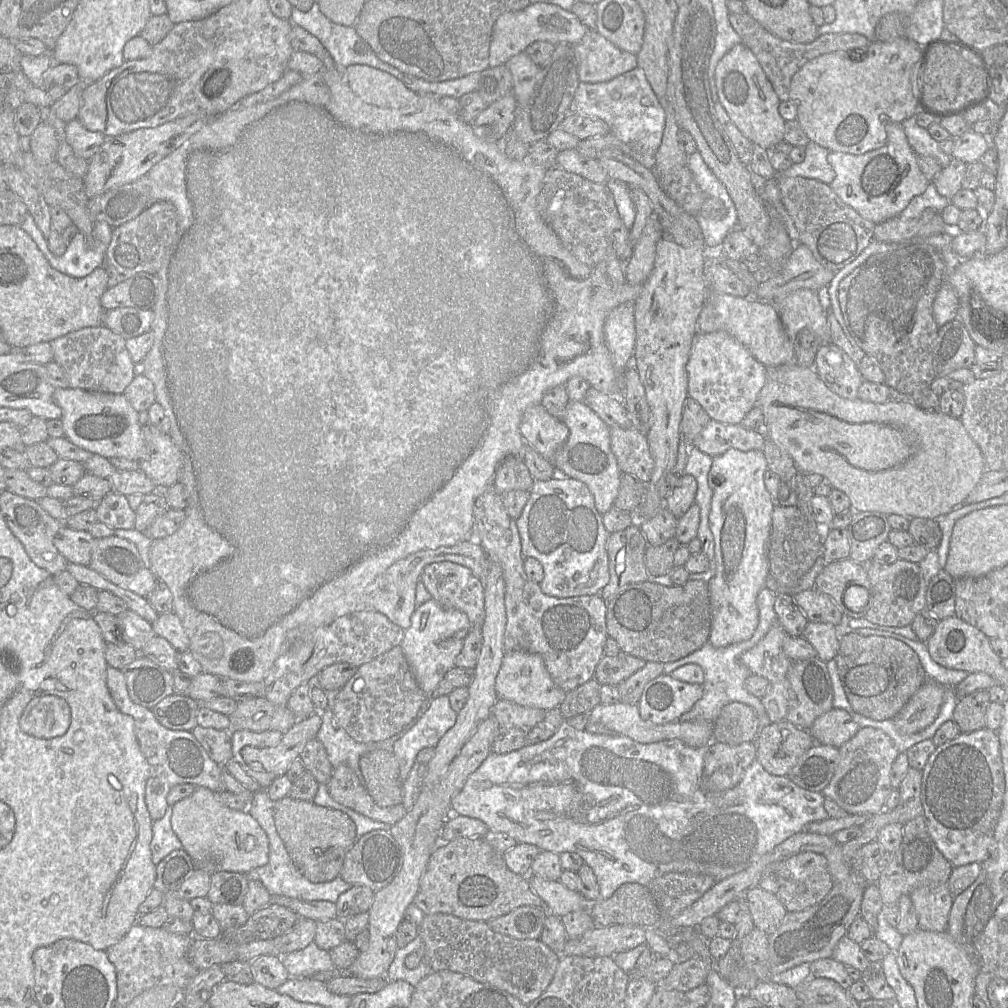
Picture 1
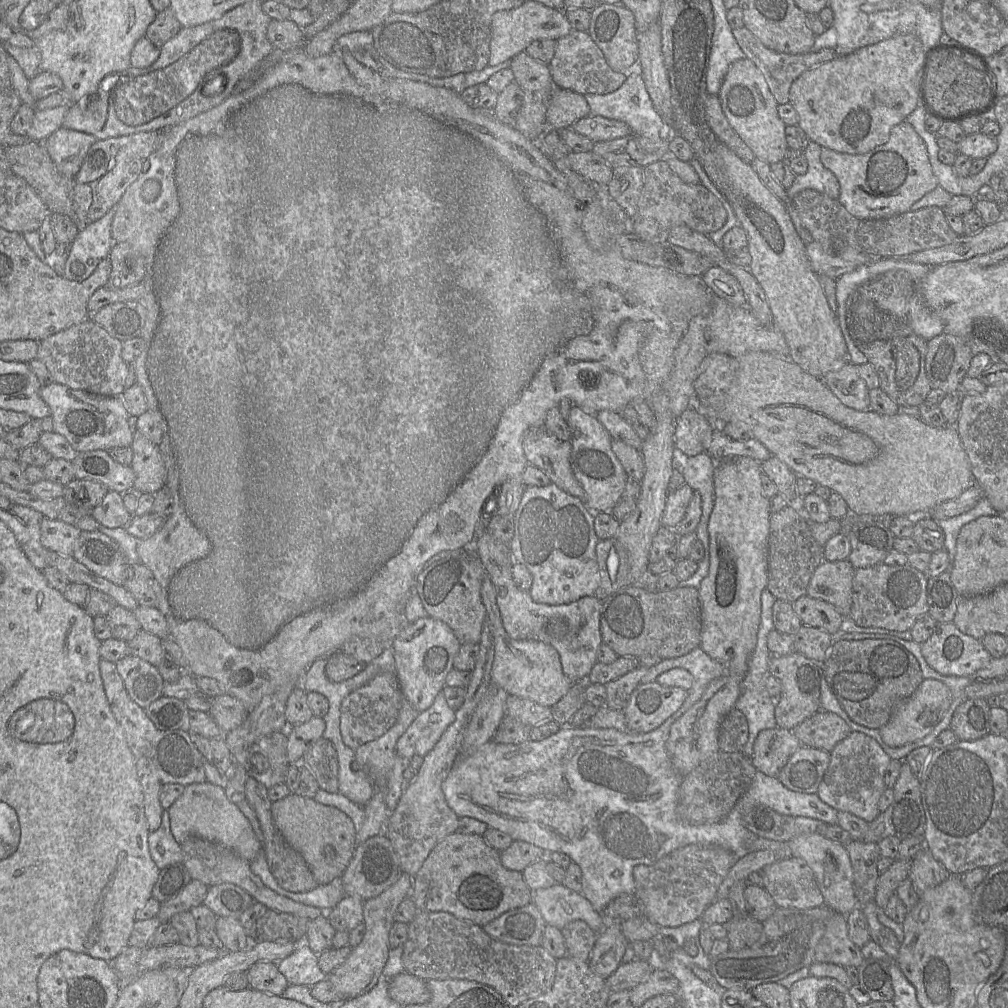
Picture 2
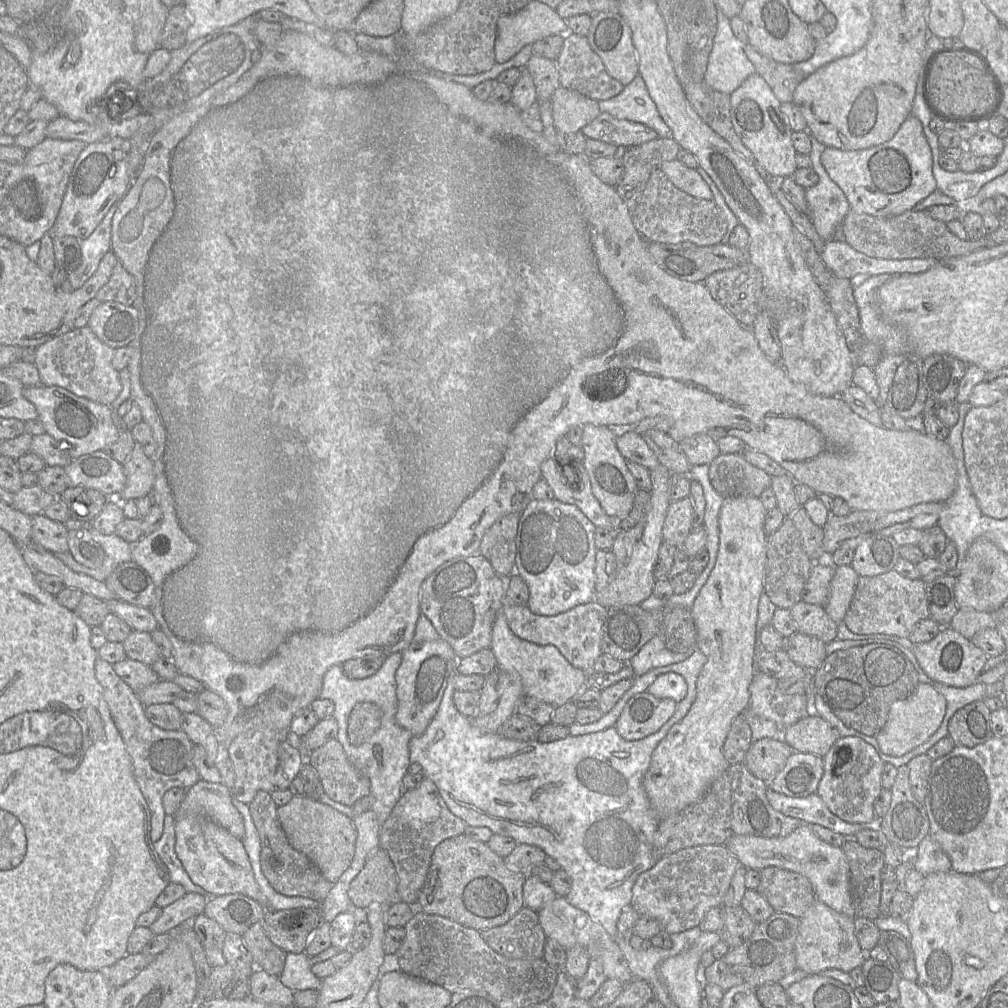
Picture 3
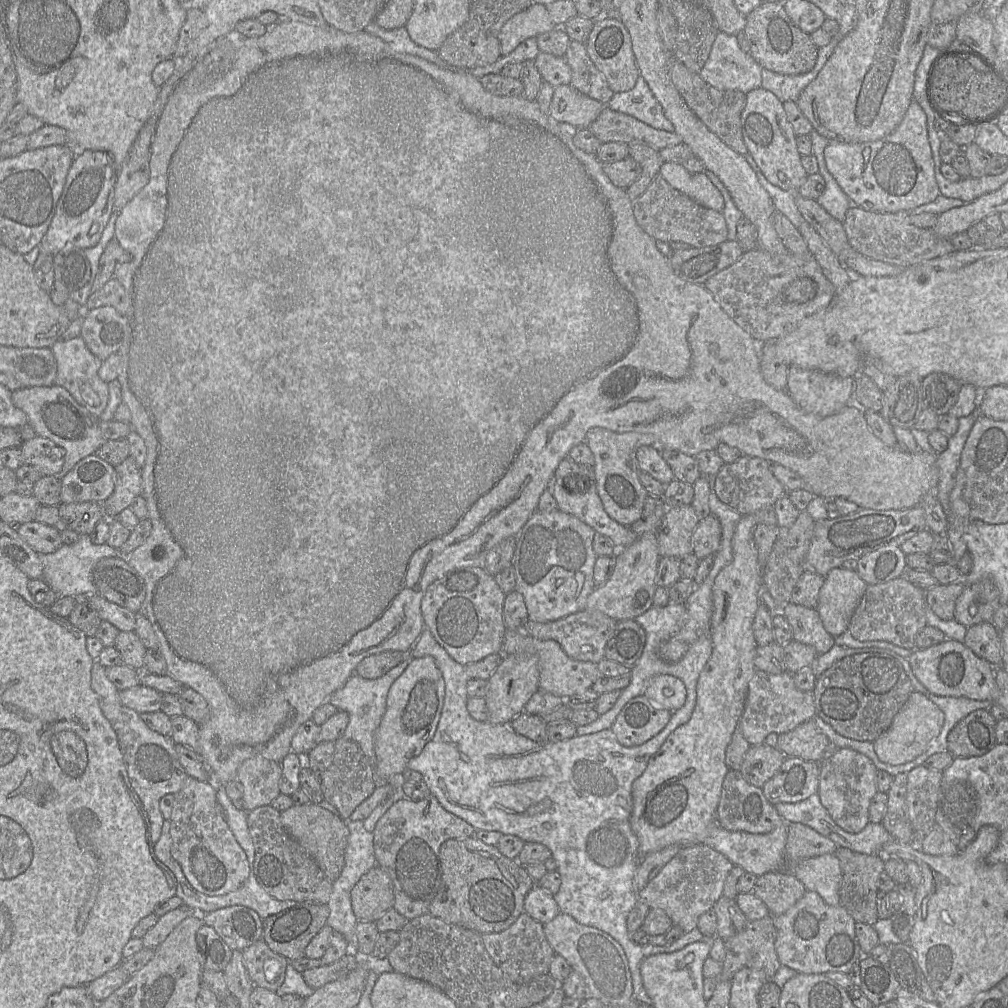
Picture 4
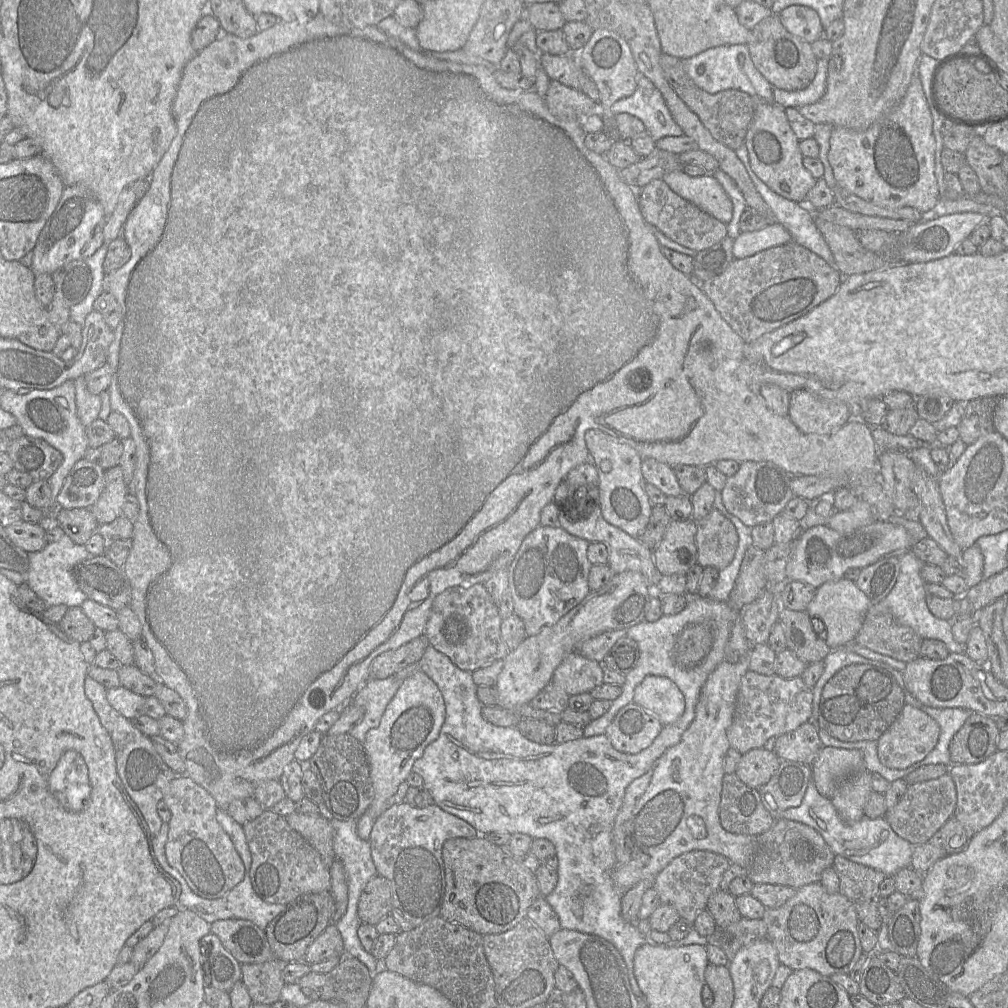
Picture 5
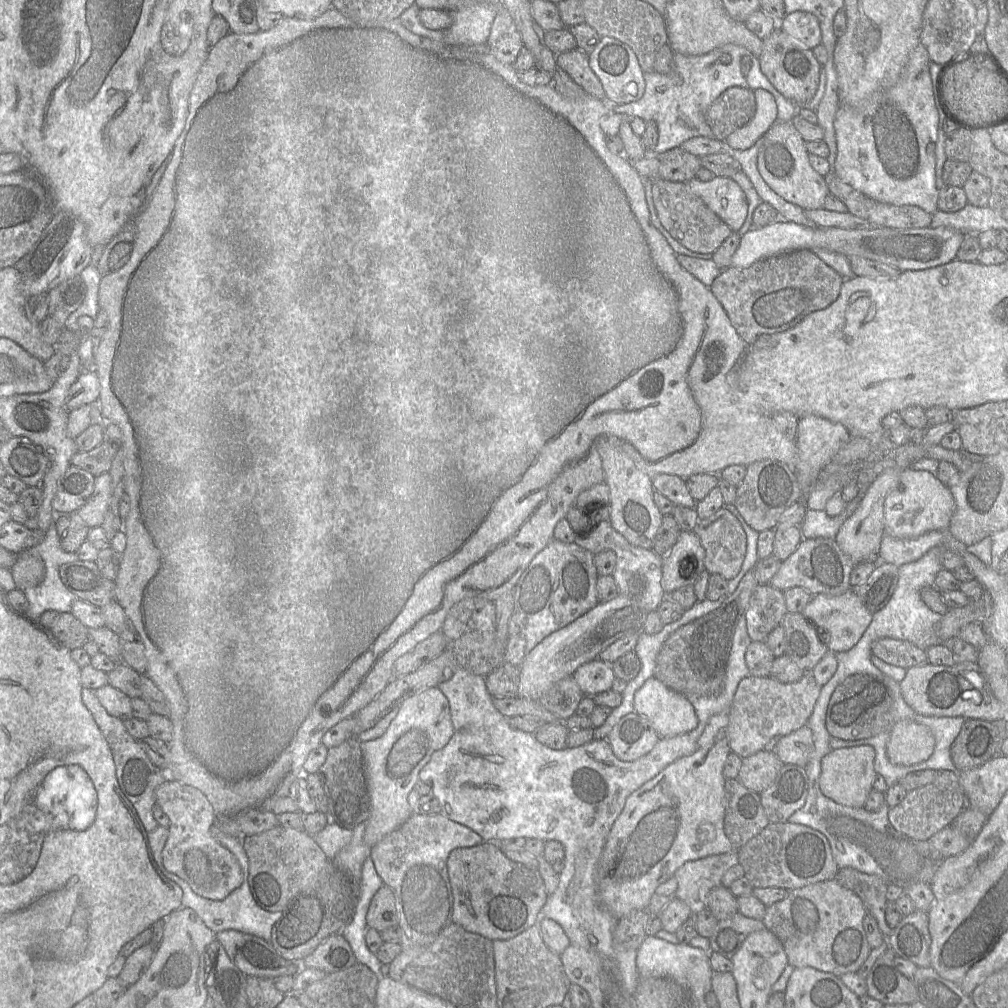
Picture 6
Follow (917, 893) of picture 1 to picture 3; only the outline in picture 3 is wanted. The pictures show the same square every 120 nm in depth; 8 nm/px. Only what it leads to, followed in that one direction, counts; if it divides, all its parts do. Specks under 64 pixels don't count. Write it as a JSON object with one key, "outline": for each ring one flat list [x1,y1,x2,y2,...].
{"outline":[[927,835,917,846,917,854,912,867,926,876,935,872,950,871,951,860,939,844]]}

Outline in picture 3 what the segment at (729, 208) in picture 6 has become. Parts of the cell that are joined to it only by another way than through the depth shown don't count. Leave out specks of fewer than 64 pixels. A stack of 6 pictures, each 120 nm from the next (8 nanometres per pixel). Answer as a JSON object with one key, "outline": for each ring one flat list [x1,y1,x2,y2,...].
{"outline":[[678,160,663,162,660,169,683,192,696,198,713,200,711,189,696,169,686,166]]}

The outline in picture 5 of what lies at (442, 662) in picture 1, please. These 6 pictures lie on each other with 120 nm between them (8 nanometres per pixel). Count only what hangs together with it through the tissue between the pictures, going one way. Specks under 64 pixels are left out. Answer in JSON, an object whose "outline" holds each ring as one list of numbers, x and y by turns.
{"outline":[[418,670,413,675,403,680,396,694,388,703,379,726,370,729,366,733,363,746,375,792,374,799,366,813,373,819,377,819,387,808,392,806,388,805,389,798,397,792,400,783,406,780,407,776,412,771,414,762,423,755,427,745,438,738,440,729,445,720,445,712,444,698,437,684,422,670]]}

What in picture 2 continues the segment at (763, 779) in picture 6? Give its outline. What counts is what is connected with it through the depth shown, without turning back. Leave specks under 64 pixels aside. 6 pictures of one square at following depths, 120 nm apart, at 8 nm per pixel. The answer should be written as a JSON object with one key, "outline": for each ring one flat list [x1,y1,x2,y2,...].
{"outline":[[780,727,761,730,754,743,752,764,758,771,777,777,801,745,791,730]]}

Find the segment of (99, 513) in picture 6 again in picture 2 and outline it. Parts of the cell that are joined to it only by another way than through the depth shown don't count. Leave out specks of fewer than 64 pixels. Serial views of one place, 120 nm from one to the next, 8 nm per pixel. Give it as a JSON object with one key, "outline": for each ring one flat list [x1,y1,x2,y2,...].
{"outline":[[135,431,132,450,131,468,135,473,132,491,137,494,155,494,165,486,166,481,166,467,159,445,151,442,141,432]]}

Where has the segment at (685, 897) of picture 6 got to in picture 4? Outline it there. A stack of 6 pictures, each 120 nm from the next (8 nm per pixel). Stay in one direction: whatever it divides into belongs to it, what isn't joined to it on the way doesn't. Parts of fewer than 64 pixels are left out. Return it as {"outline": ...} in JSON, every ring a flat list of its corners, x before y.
{"outline":[[689,845,681,850,659,871,659,873,638,892,638,899,647,904,650,909,663,910,672,920,673,925,679,926,684,933,697,928,699,917,713,908,723,896,723,887,734,864,723,854,707,845]]}

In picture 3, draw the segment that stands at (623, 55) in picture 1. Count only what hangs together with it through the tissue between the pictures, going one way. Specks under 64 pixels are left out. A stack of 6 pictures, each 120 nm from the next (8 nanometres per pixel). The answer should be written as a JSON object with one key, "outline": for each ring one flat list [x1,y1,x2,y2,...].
{"outline":[[571,32,564,35,561,53,555,62,559,72,560,86,577,91,588,98,597,101,608,100,618,95,624,88,624,85,607,73,602,60,592,50,586,36]]}

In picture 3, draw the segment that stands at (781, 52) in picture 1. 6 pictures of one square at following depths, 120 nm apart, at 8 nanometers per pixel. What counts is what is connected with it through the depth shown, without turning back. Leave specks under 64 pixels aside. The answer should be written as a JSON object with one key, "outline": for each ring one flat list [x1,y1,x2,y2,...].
{"outline":[[749,43,744,44,744,51,779,102,792,102,796,87,806,76,793,64,777,62,760,54]]}

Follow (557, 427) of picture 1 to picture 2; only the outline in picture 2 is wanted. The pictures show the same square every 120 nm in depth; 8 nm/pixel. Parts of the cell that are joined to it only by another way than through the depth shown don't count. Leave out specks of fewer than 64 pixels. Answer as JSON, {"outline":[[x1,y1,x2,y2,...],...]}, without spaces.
{"outline":[[542,426,531,428,526,432,523,447,528,464,542,470,551,483,566,493,586,502,584,489,571,467,571,440,559,440]]}

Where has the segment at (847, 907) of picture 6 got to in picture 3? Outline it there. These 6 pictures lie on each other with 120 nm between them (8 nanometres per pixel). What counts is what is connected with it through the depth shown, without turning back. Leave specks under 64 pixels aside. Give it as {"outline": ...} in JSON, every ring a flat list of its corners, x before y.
{"outline":[[819,900,800,918,798,931,795,943,796,966,808,975,820,974,830,968,849,972,861,967,866,958,854,933,854,918,833,910]]}

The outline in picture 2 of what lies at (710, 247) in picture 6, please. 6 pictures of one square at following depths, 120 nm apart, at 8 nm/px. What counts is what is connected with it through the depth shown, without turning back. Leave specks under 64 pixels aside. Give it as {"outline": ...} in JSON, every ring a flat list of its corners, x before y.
{"outline":[[660,159,643,168,643,189,638,209,630,220,630,231,644,241,663,243,673,227,685,225,703,234,710,234,724,226,727,212,721,202,702,183,682,181,669,167,666,159]]}

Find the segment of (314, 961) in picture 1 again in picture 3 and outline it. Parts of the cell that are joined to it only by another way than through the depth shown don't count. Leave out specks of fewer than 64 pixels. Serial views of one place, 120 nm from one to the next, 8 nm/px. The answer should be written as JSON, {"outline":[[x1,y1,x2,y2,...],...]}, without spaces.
{"outline":[[305,951,286,954,283,971,278,976,281,983,292,991,315,989,319,991,321,979,311,971,310,956]]}

